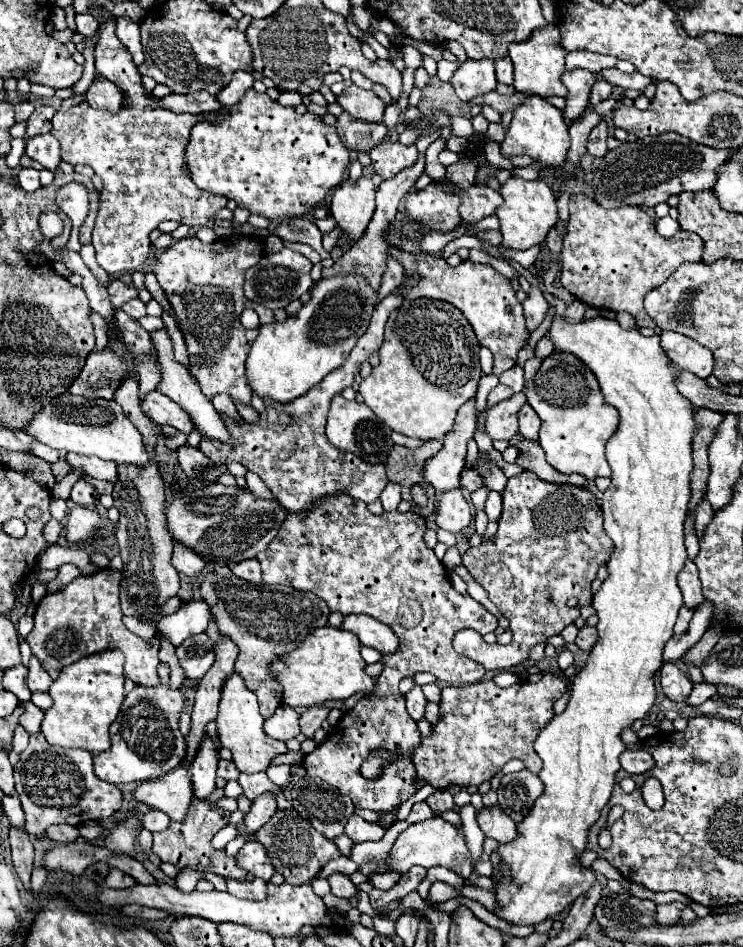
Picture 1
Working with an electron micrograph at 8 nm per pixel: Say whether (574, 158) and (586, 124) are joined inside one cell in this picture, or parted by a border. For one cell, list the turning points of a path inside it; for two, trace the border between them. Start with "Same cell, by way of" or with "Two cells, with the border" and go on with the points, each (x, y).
Same cell, by way of (577, 141)

